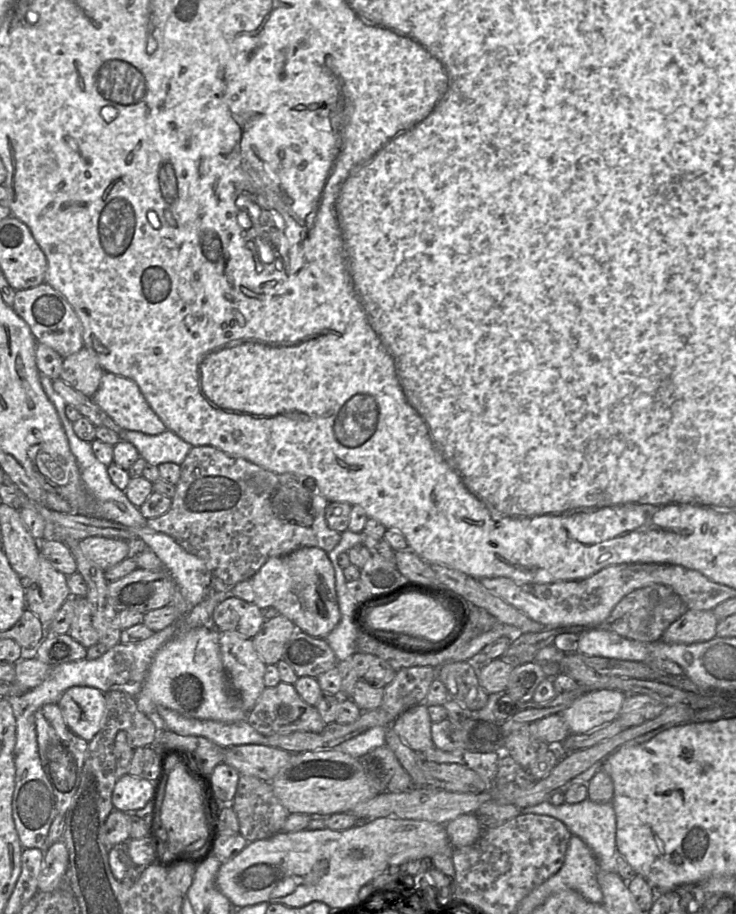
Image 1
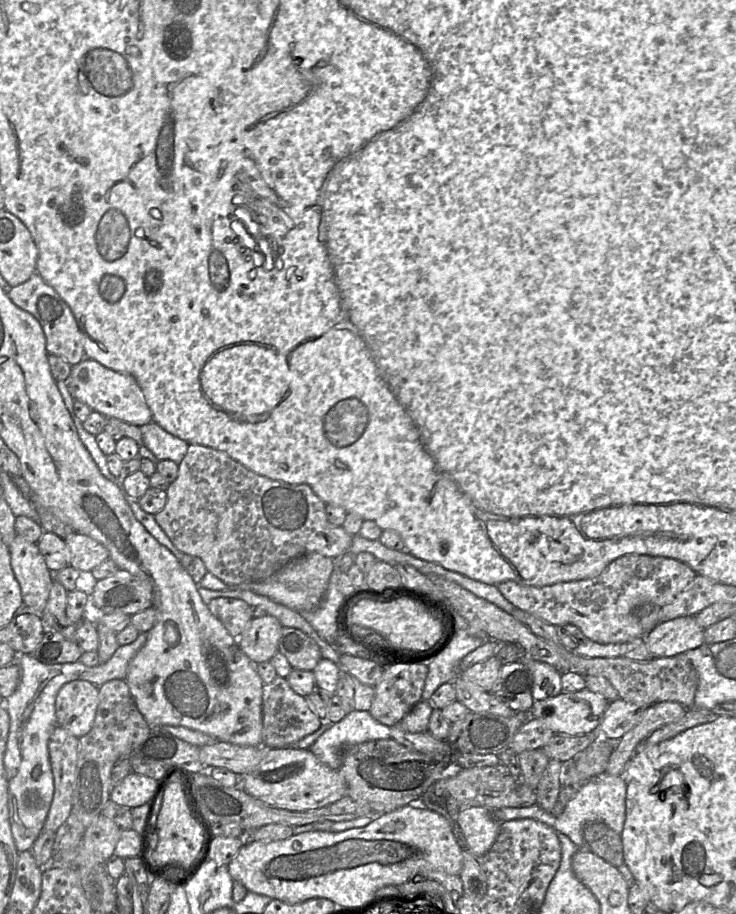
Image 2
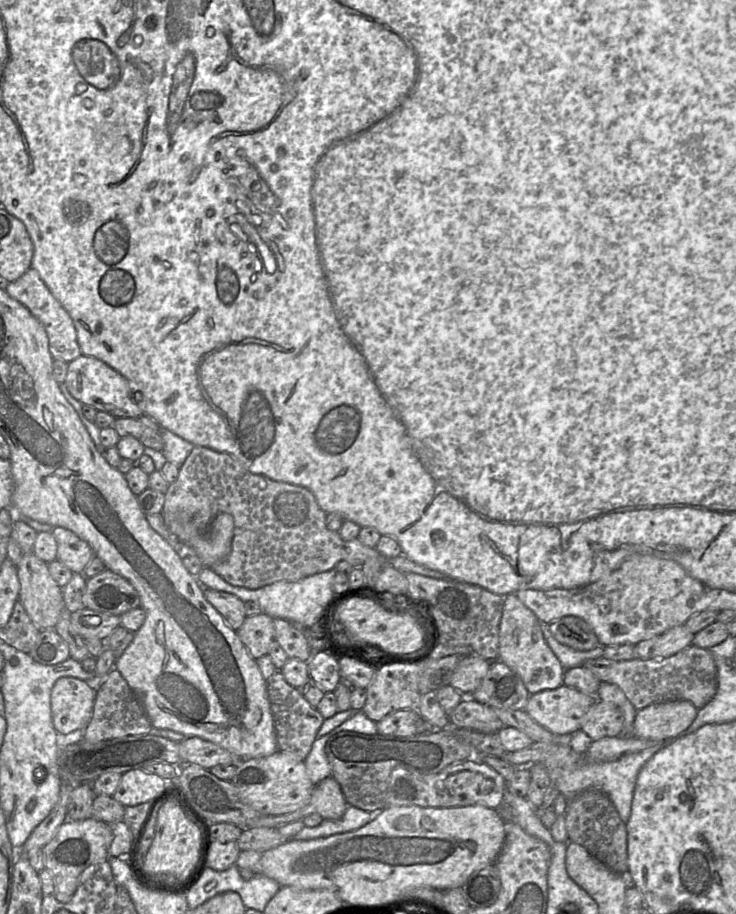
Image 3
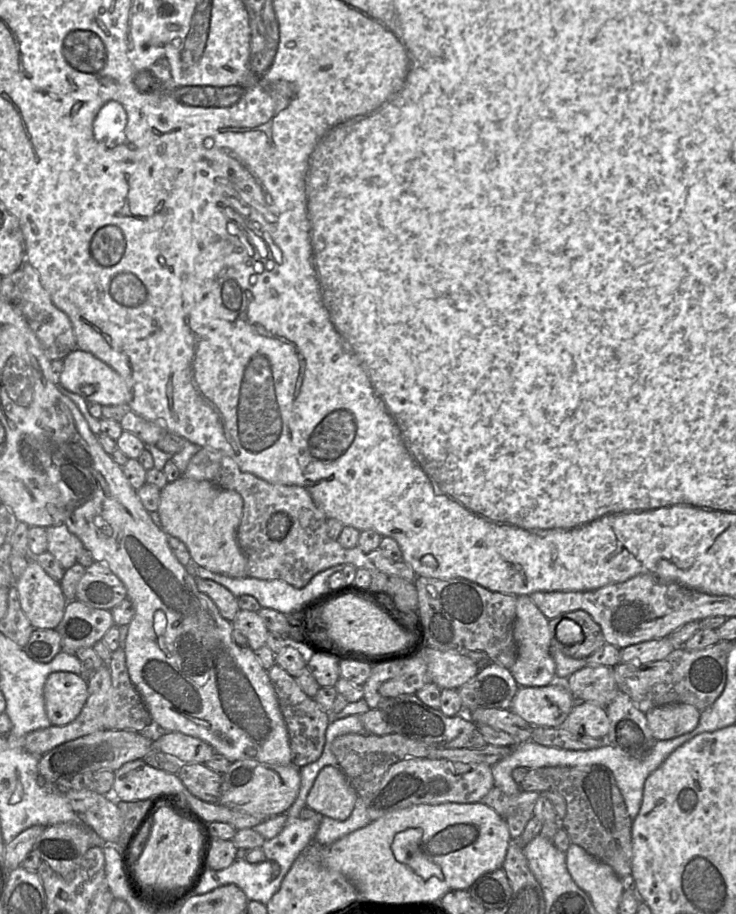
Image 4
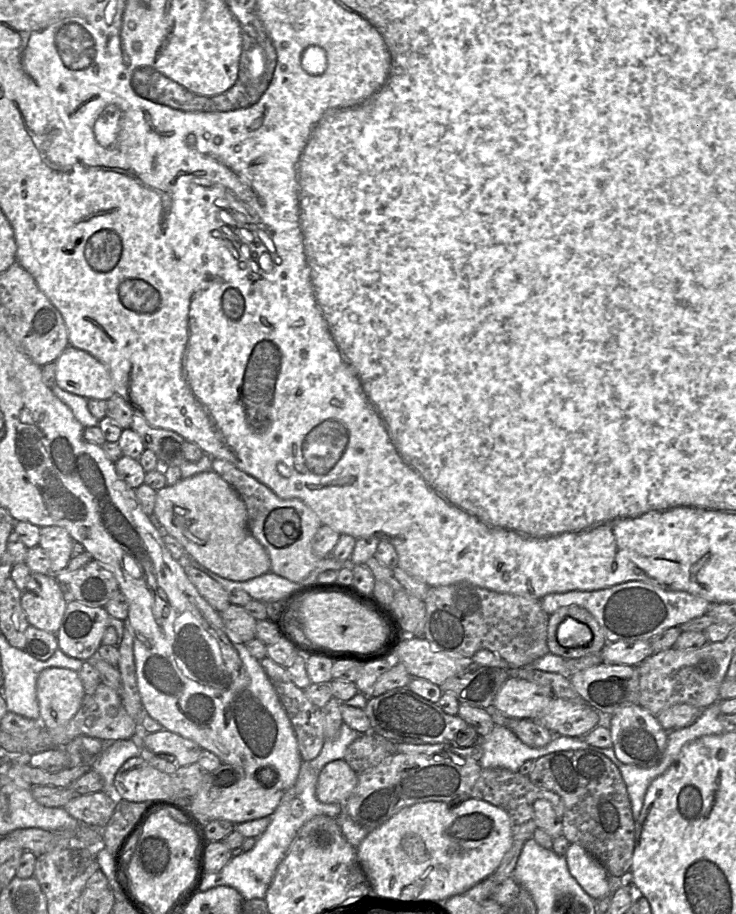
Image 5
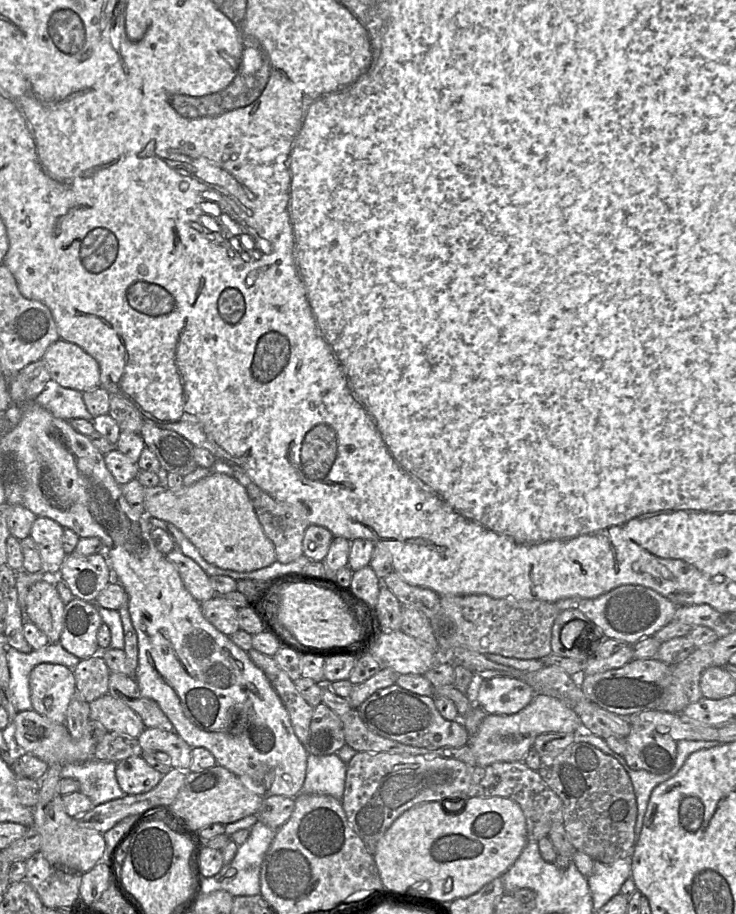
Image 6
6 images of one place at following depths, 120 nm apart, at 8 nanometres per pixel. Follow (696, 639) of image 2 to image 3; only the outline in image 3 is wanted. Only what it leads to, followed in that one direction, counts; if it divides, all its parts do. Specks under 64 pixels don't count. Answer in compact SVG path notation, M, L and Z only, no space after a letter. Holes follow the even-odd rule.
M680 625L668 631L643 640L634 646L635 658L663 659L670 657L693 644L692 634L685 625Z

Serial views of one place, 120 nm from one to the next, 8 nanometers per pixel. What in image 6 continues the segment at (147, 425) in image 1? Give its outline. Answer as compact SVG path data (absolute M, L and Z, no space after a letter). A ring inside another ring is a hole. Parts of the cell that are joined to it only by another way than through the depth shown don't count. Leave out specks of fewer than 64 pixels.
M58 339L52 343L41 358L47 365L51 379L65 388L85 392L100 387L100 367L98 362L75 343Z

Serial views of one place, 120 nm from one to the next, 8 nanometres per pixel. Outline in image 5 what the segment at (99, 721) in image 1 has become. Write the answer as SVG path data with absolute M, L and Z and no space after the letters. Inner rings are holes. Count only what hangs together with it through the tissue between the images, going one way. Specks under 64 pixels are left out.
M51 667L42 670L36 682L40 723L47 729L65 726L79 710L85 696L78 672L68 668Z

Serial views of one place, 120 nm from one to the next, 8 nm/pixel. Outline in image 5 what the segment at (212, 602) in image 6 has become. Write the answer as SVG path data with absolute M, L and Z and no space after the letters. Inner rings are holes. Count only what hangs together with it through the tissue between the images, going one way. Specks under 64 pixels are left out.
M230 604L223 612L218 613L233 642L245 644L256 638L256 619L248 614L243 606Z

